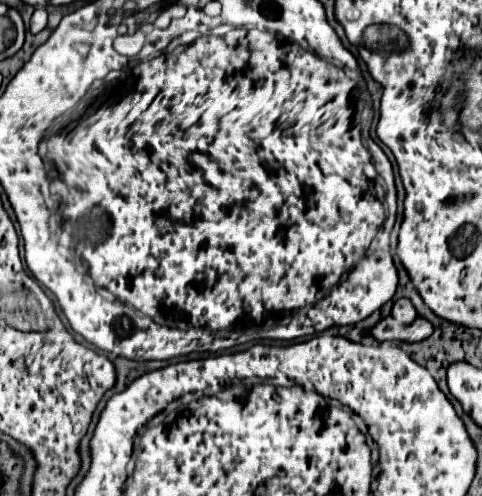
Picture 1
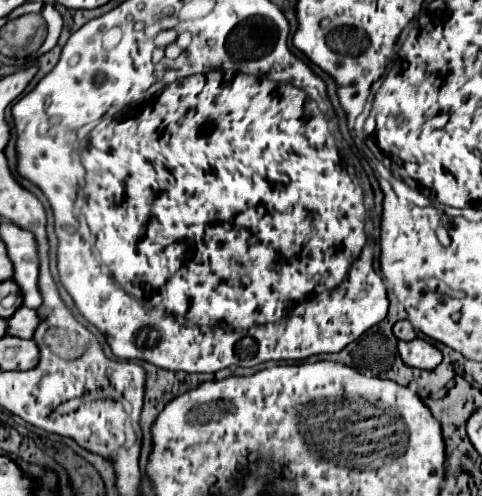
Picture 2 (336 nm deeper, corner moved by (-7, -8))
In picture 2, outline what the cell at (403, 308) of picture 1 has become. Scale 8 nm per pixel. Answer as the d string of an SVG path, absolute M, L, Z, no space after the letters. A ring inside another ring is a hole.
M398 320L394 324L394 336L398 340L414 340L416 338L416 330L414 326L410 324L410 320Z

